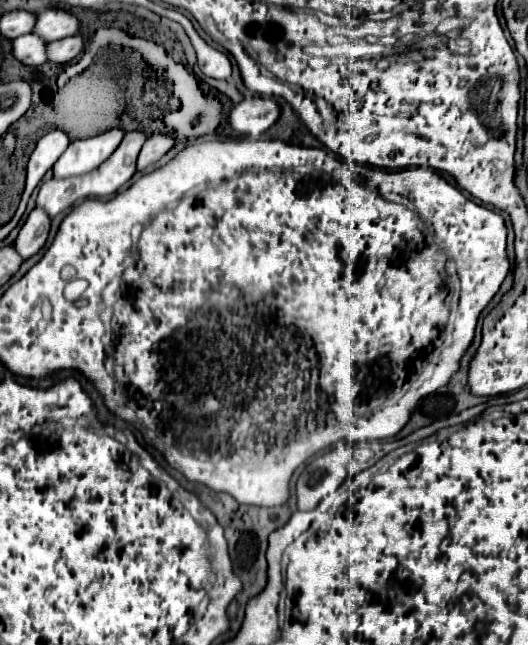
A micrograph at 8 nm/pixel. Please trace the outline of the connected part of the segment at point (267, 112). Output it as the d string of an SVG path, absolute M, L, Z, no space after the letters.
M252 96L234 106L230 114L230 124L236 132L256 138L266 132L280 116L280 106L274 98Z

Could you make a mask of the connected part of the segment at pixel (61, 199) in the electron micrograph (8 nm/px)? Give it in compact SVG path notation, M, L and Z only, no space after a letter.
M128 132L124 136L124 140L120 142L120 146L116 148L116 152L104 162L100 164L100 168L96 168L96 172L88 172L86 176L74 176L74 178L64 178L64 180L58 180L58 178L52 178L48 182L44 182L40 186L40 192L38 192L38 206L42 206L52 218L56 214L60 214L62 210L70 208L74 202L78 200L86 200L86 198L100 198L100 196L110 196L114 192L118 192L136 172L136 160L138 160L138 152L142 148L142 144L146 142L146 136L144 132Z

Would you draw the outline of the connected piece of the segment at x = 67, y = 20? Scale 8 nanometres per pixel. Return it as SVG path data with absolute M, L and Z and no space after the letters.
M48 8L42 14L38 14L38 22L34 26L34 32L42 36L44 40L60 40L66 36L78 34L80 22L74 14L62 10L62 8Z

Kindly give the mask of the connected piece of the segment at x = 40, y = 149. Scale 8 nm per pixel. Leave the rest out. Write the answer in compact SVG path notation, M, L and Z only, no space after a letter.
M54 130L54 134L46 134L38 140L30 162L28 162L28 178L26 178L26 188L24 188L24 196L22 196L22 206L24 202L28 202L32 190L38 186L38 182L42 180L42 176L54 166L54 162L64 154L64 150L68 148L70 140L62 130Z

